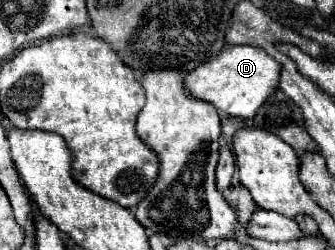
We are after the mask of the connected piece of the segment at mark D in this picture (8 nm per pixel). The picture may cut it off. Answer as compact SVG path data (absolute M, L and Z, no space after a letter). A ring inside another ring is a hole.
M235 45L225 47L223 53L191 71L185 77L185 91L193 99L211 103L223 117L253 119L257 107L261 107L261 103L277 89L277 75L279 63L267 51L253 45Z

